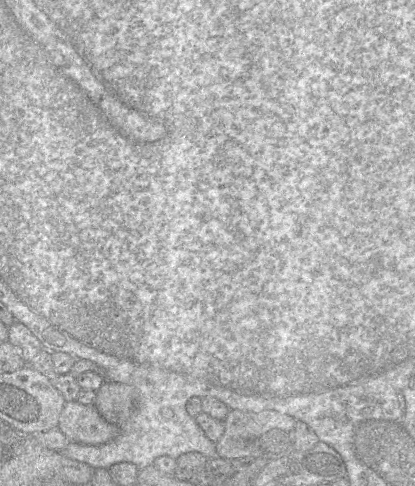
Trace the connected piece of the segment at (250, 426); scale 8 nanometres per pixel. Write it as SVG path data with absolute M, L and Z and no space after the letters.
M231 410L223 420L223 435L215 443L218 457L230 460L262 457L271 460L289 455L295 450L295 426L293 417L272 410L248 412Z

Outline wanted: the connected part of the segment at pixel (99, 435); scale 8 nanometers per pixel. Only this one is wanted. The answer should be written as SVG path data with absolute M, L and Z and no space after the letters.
M66 401L59 417L59 429L70 443L105 444L120 433L120 427L107 422L94 405Z

